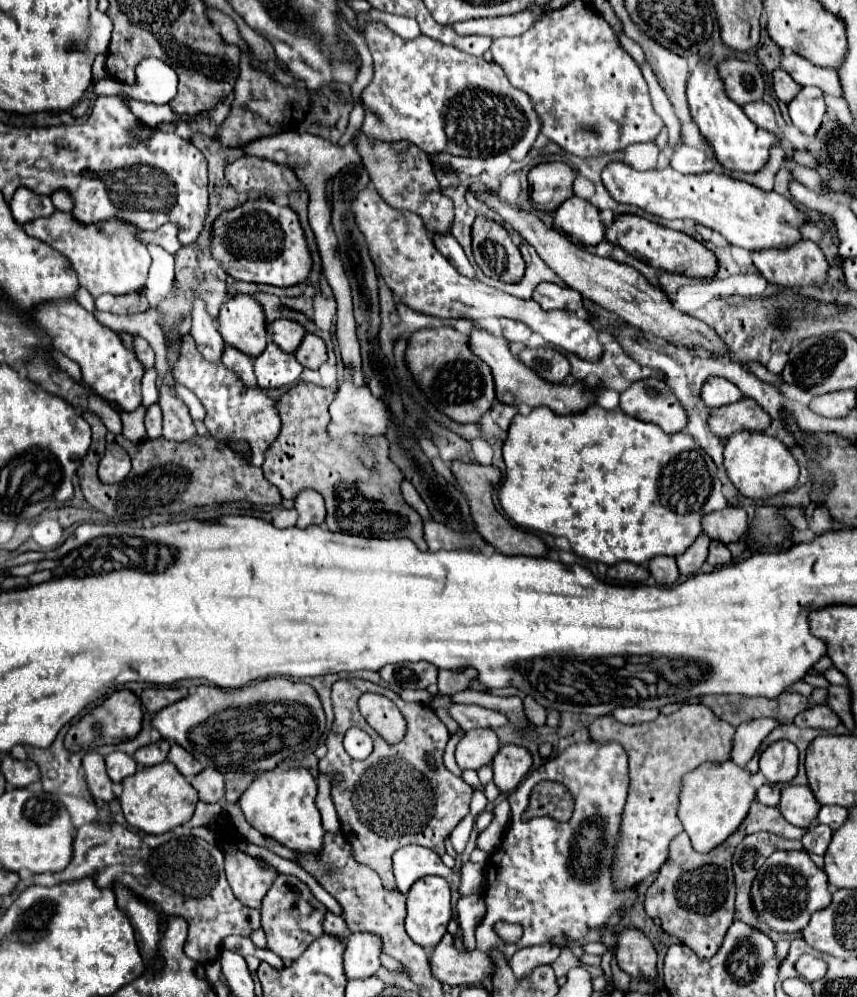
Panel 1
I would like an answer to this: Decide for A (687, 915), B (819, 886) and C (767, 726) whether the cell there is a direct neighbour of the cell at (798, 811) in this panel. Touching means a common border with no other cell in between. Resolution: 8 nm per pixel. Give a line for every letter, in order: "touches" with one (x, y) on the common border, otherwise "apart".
A: touches (788, 821)
B: apart
C: apart

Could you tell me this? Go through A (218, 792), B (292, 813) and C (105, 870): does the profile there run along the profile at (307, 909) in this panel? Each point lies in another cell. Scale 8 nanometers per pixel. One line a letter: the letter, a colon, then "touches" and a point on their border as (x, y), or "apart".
A: apart
B: apart
C: touches (259, 918)

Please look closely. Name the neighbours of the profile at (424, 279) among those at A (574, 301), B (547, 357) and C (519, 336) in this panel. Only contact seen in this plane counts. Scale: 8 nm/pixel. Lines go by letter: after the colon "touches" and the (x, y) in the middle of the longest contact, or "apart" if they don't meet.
A: touches (554, 309)
B: touches (557, 349)
C: touches (517, 320)

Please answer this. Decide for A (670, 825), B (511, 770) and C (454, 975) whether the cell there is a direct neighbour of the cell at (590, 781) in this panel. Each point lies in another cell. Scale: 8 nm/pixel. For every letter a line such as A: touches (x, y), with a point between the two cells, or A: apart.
A: touches (623, 808)
B: touches (521, 782)
C: touches (482, 952)

